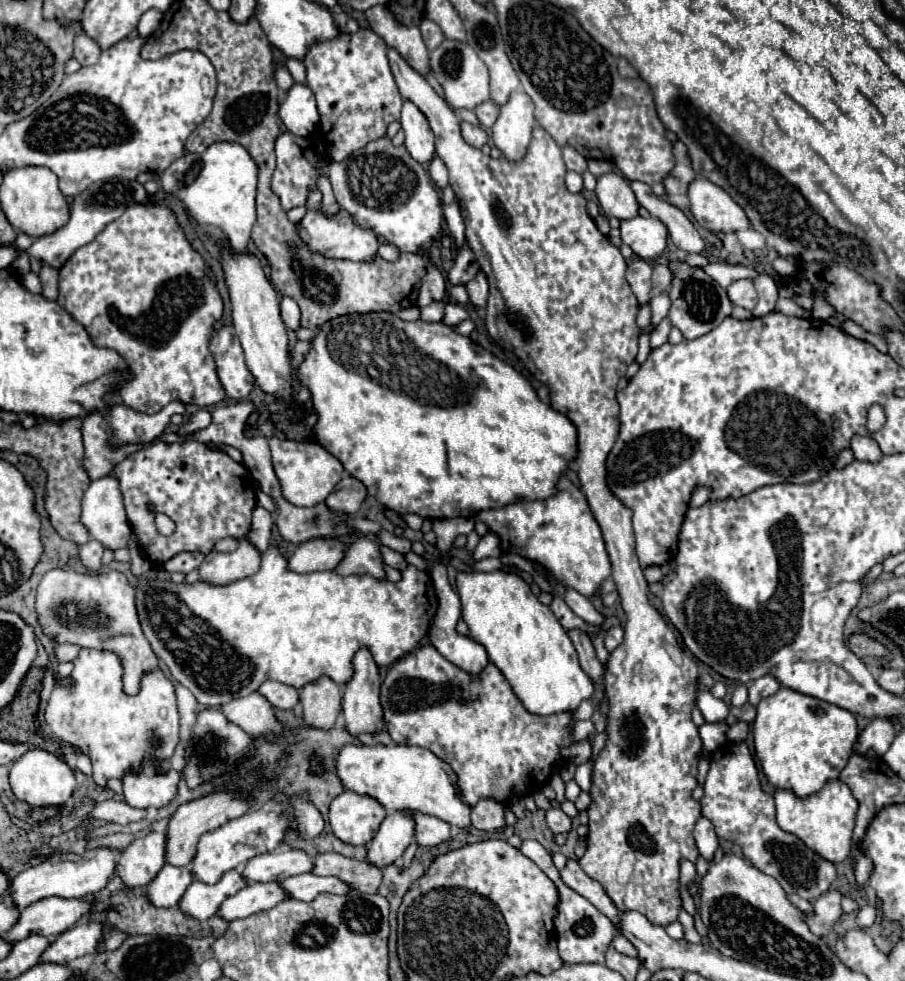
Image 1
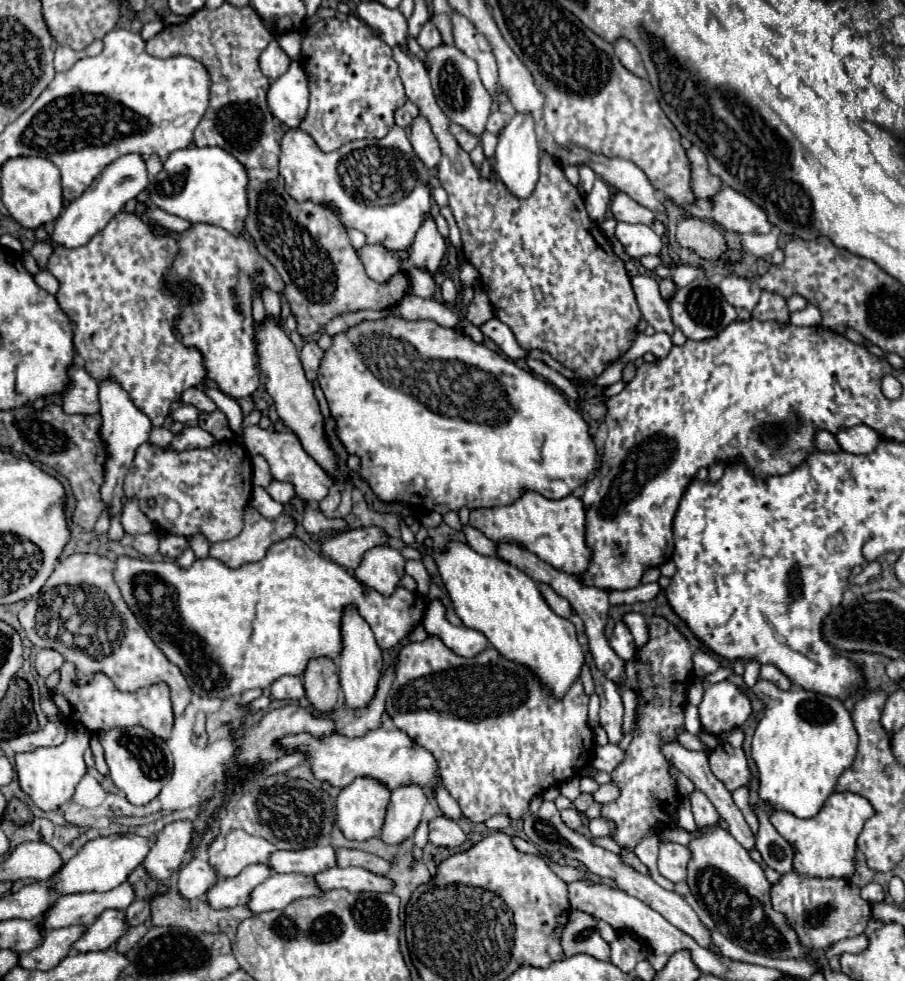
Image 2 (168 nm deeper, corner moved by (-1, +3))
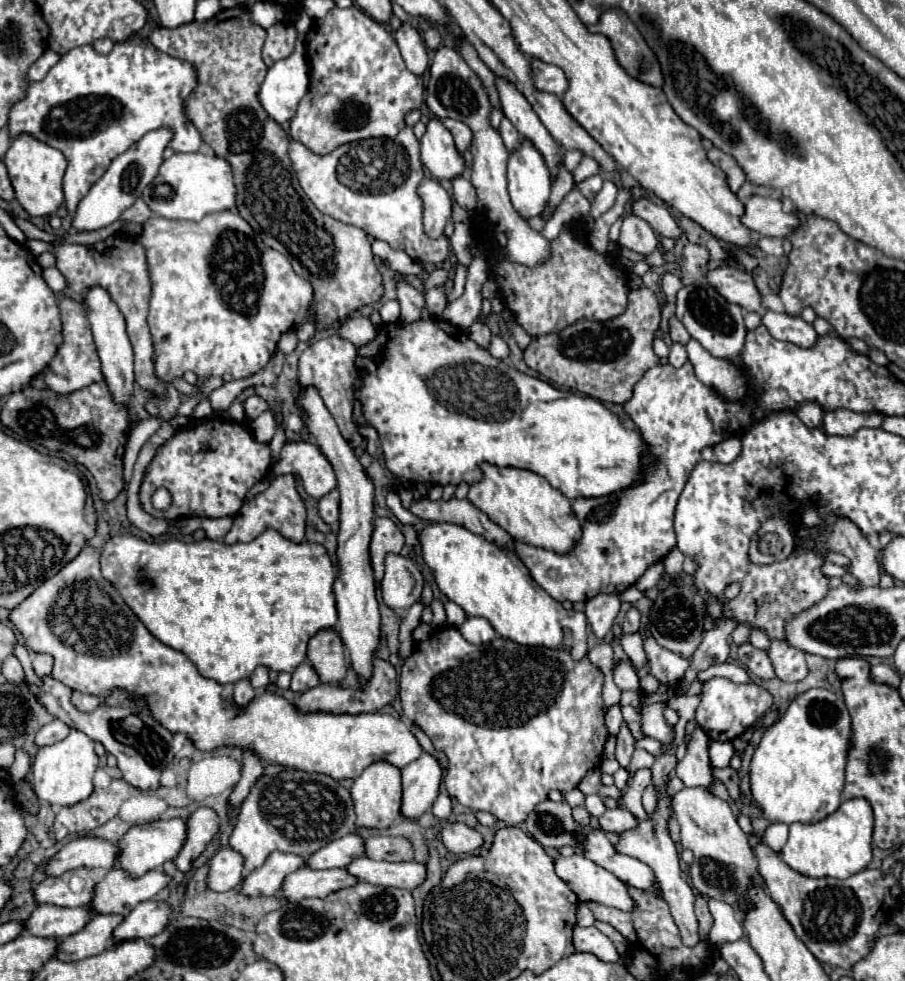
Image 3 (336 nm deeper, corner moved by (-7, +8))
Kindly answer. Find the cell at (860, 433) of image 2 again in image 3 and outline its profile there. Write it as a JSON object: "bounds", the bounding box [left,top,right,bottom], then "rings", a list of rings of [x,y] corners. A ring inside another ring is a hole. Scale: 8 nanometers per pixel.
{"bounds":[822,408,882,436],"rings":[[[846,408],[826,410],[822,416],[822,430],[836,436],[852,436],[860,428],[880,428],[882,414],[878,412],[852,412]]]}

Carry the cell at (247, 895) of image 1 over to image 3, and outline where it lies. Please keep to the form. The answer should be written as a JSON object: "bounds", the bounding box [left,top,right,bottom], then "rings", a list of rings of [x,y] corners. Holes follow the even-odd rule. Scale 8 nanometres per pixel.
{"bounds":[282,868,358,902],"rings":[[[300,868],[286,876],[282,894],[290,902],[298,902],[302,898],[322,898],[330,892],[338,892],[358,884],[358,878],[352,876],[346,868],[338,870],[314,870]]]}

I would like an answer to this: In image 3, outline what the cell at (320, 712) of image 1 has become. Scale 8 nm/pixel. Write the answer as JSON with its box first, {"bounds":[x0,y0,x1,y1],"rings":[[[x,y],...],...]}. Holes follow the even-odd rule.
{"bounds":[308,628,346,684],"rings":[[[324,628],[310,638],[308,660],[324,684],[340,684],[346,676],[344,646],[334,628]]]}

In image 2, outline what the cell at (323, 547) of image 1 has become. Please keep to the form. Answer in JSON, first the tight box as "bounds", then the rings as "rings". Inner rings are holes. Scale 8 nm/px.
{"bounds":[320,527,388,571],"rings":[[[378,527],[350,529],[320,543],[320,553],[322,557],[342,565],[344,569],[354,571],[368,549],[376,545],[384,545],[386,541],[388,541],[388,535]]]}

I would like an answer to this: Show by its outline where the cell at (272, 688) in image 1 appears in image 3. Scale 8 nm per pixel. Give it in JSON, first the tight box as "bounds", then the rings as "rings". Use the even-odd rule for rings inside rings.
{"bounds":[290,662,320,692],"rings":[[[302,662],[302,664],[294,670],[294,674],[292,674],[292,684],[290,684],[290,688],[292,688],[294,692],[306,692],[306,690],[310,690],[310,688],[314,688],[314,686],[318,686],[318,684],[320,684],[320,678],[318,678],[316,670],[312,668],[312,664],[310,664],[310,662]]]}

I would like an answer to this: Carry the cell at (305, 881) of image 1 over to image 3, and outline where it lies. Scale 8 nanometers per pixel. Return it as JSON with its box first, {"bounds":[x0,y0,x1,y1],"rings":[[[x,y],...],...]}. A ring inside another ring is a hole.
{"bounds":[348,858,426,890],"rings":[[[356,858],[348,872],[356,878],[376,884],[376,886],[394,886],[404,890],[414,890],[426,880],[426,864],[420,862],[376,862],[370,858]]]}

